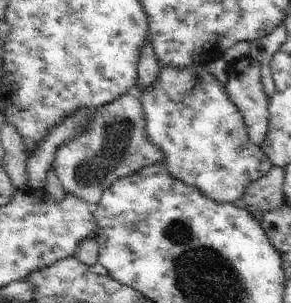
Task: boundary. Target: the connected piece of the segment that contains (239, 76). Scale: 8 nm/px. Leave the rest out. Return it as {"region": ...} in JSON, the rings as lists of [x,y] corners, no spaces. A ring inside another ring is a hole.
{"region":[[[248,58],[237,67],[235,80],[225,86],[228,99],[243,115],[248,137],[258,147],[265,142],[270,125],[269,99],[260,72],[259,62]]]}

